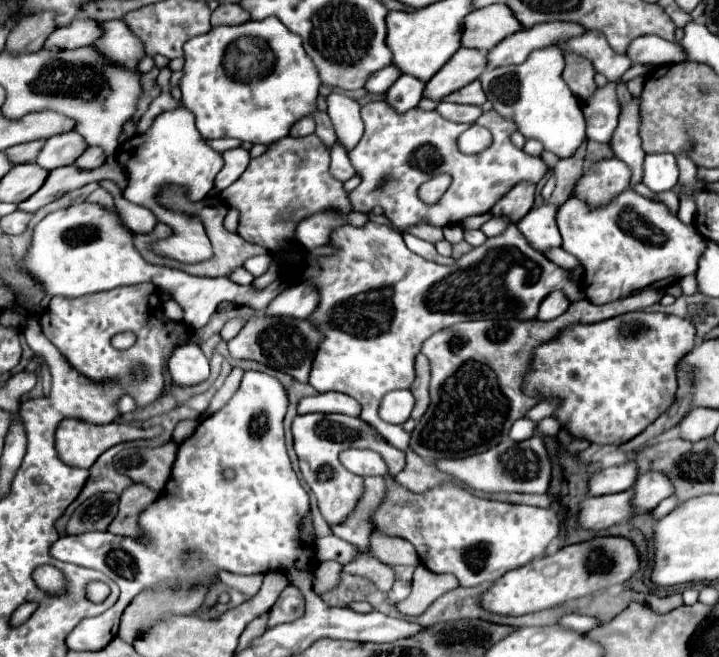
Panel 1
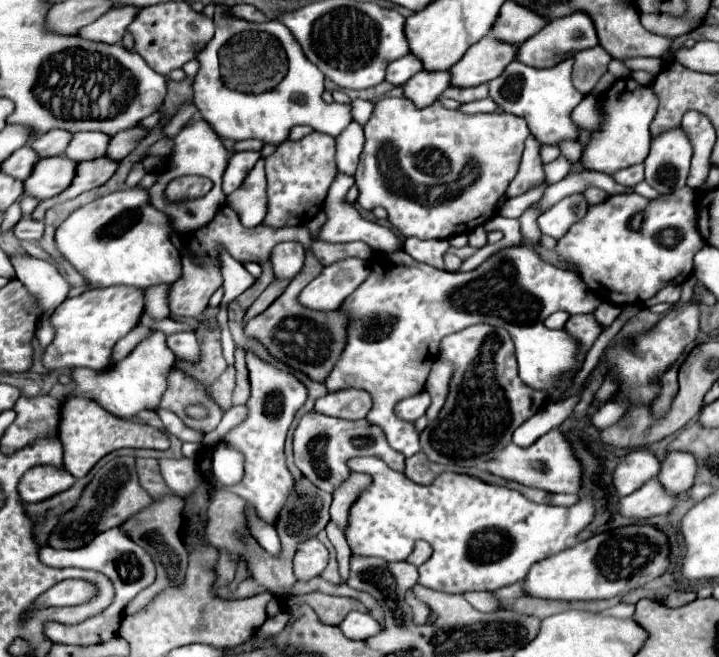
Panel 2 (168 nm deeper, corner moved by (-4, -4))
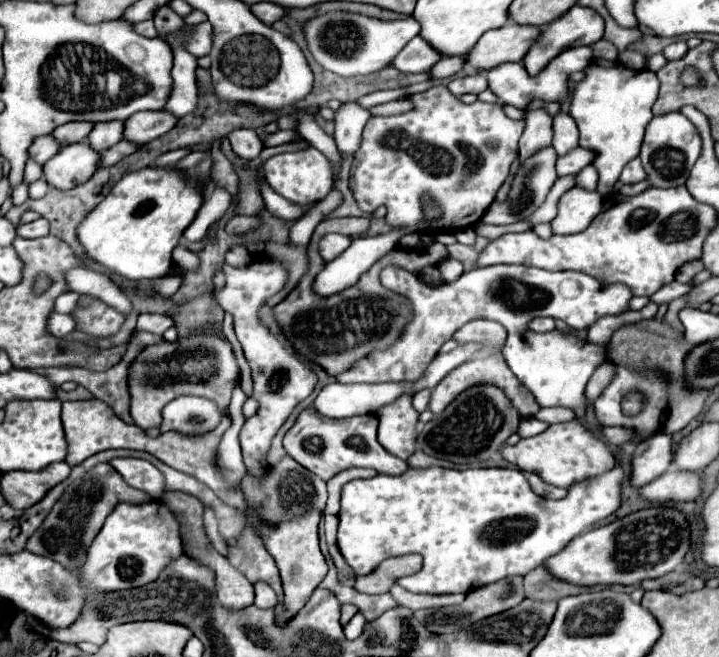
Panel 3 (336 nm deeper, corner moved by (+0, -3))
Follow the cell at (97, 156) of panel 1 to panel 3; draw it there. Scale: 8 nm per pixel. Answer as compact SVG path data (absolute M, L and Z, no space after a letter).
M144 111L134 113L124 123L124 139L134 145L146 145L152 139L170 131L176 123L176 117L166 111Z

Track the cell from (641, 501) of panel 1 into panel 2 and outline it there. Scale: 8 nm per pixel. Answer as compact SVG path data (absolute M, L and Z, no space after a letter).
M670 452L662 462L658 480L668 492L682 494L692 488L696 472L698 462L694 460L694 456L690 456L690 452Z

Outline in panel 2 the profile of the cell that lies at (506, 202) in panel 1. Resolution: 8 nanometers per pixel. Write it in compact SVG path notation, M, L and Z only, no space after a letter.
M530 136L526 140L522 162L520 162L520 170L518 170L516 178L510 182L510 186L506 190L508 198L520 196L522 192L526 192L526 188L532 188L534 184L540 184L544 180L540 148L542 148L542 144L534 136Z

